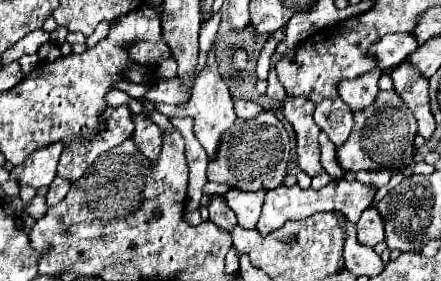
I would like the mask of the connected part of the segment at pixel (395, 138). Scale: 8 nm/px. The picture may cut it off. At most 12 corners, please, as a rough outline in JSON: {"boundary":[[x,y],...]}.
{"boundary":[[395,89],[355,111],[345,171],[397,171],[417,121]]}

